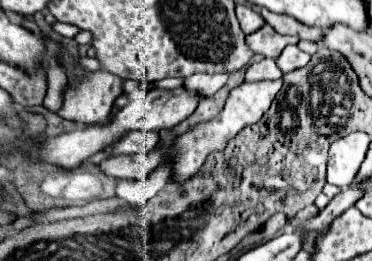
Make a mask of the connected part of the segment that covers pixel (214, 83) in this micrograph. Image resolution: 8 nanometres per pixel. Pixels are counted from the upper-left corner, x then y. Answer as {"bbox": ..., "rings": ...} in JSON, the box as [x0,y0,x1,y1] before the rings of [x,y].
{"bbox":[183,74,227,98],"rings":[[[193,74],[183,80],[183,88],[197,92],[201,98],[211,98],[225,82],[227,74]]]}

